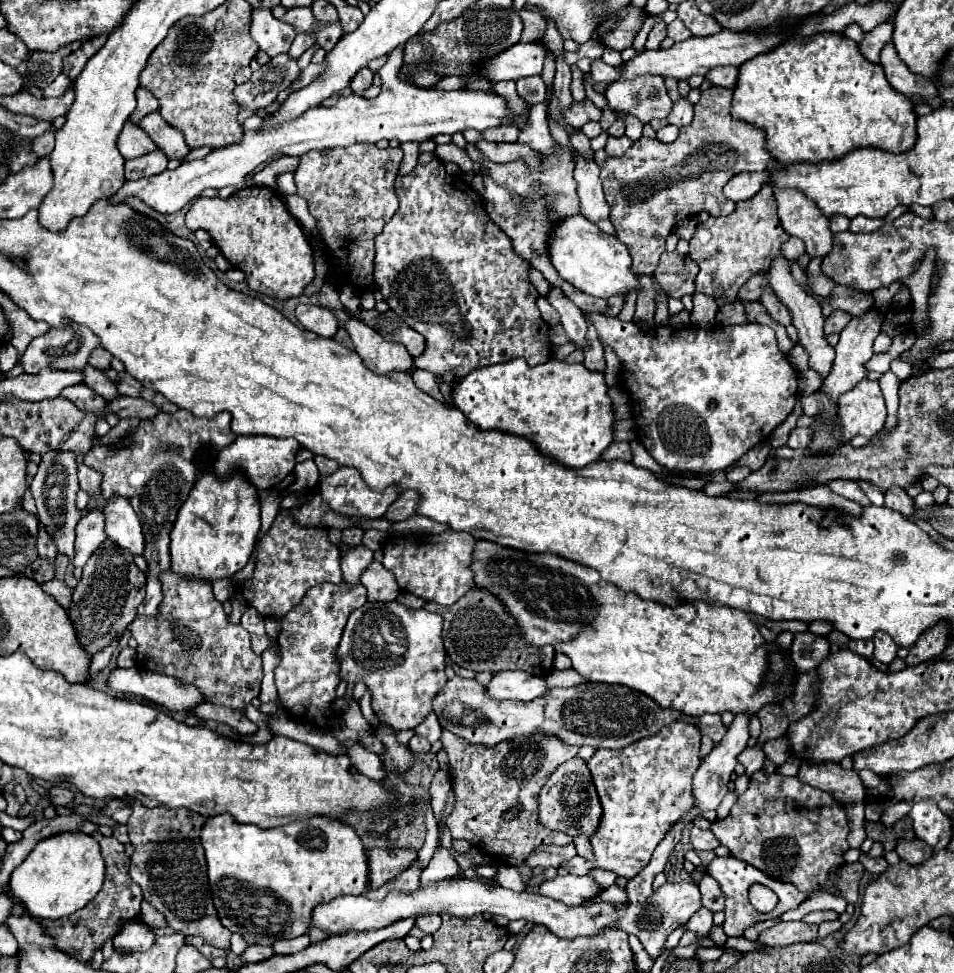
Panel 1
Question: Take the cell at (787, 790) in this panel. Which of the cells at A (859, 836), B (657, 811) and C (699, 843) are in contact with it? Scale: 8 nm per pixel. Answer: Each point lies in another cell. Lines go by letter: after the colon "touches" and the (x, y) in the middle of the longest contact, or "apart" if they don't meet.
A: touches (847, 835)
B: apart
C: touches (715, 836)

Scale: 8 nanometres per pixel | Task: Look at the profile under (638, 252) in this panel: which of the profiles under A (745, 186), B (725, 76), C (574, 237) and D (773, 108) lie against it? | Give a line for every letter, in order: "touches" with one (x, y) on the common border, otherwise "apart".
A: touches (732, 177)
B: touches (722, 86)
C: touches (629, 254)
D: touches (749, 123)

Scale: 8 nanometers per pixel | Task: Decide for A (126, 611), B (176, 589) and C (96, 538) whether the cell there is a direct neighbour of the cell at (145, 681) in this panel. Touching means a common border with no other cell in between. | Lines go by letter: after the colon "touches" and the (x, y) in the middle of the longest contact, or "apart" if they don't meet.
A: apart
B: touches (176, 678)
C: apart

